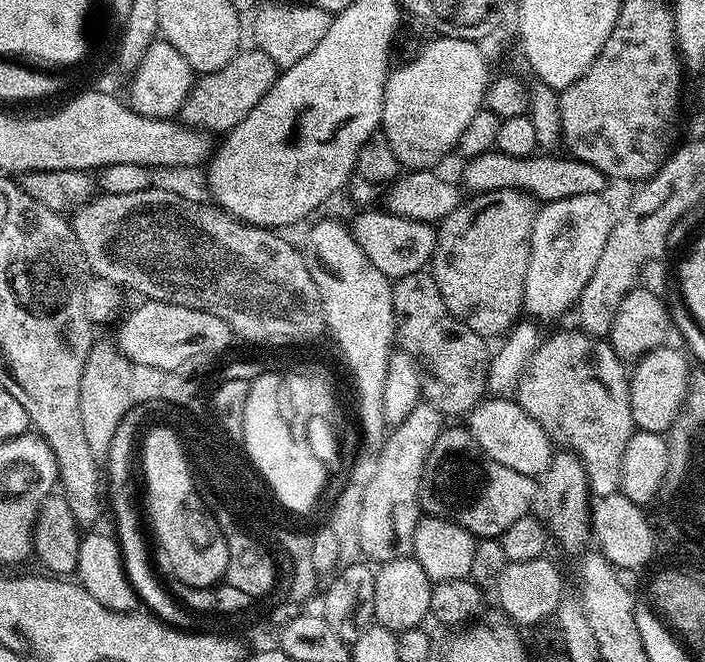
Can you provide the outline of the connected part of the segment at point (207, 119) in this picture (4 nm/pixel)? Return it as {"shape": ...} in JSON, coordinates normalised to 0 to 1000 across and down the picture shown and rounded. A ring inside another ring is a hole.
{"shape":[[[357,69],[353,79],[342,76],[315,100],[315,106],[288,110],[274,125],[264,154],[255,162],[254,180],[268,193],[282,193],[296,202],[322,202],[366,160],[366,154],[372,154],[377,136],[389,130],[393,113],[394,98],[367,69]]]}

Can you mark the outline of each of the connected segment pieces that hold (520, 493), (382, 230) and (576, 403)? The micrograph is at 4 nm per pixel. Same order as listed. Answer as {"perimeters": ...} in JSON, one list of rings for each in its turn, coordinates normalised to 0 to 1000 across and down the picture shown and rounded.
{"perimeters":[[[[635,644],[621,656],[621,668],[616,668],[604,692],[596,724],[596,772],[600,778],[644,789],[677,813],[706,813],[728,789],[735,789],[735,782],[756,772],[759,755],[762,760],[762,727],[746,716],[735,716],[735,710],[723,710],[723,704],[712,704],[712,698],[701,698],[701,692],[691,689],[678,668],[672,668],[662,645]]],[[[511,320],[498,328],[496,343],[502,366],[513,372],[513,384],[542,408],[552,420],[566,420],[576,414],[603,409],[609,403],[618,376],[620,346],[604,335],[562,326],[557,320]]],[[[816,498],[817,502],[789,502],[783,509],[767,512],[763,529],[752,541],[752,547],[743,554],[743,563],[738,568],[738,576],[732,579],[729,588],[729,603],[732,609],[740,613],[740,619],[746,619],[746,625],[752,625],[752,631],[757,631],[757,637],[763,637],[763,644],[769,644],[769,650],[774,650],[774,656],[796,678],[814,683],[823,696],[828,701],[831,710],[831,722],[834,724],[834,740],[841,751],[871,749],[879,742],[879,724],[882,722],[882,686],[888,686],[888,668],[894,668],[902,639],[896,630],[894,619],[894,589],[891,588],[892,563],[888,560],[887,551],[875,538],[868,521],[861,512],[850,508],[835,508],[827,498]]]]}

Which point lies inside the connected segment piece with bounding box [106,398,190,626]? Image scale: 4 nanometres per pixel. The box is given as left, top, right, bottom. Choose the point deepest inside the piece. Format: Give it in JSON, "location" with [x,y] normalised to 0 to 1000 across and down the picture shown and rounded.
{"location":[199,628]}

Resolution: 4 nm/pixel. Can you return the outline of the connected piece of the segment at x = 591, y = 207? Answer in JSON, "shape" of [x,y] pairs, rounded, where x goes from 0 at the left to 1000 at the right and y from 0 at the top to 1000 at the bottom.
{"shape":[[[820,293],[820,299],[780,302],[762,313],[743,440],[743,471],[756,485],[789,483],[816,467],[871,337],[871,319],[857,301],[855,295]]]}

